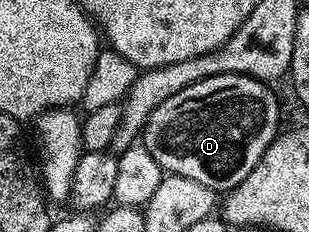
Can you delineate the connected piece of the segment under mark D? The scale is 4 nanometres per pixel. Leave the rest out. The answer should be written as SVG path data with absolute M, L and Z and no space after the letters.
M220 73L214 77L203 79L199 83L191 83L191 87L183 87L171 99L163 99L155 111L147 119L143 130L143 144L151 155L155 155L155 163L159 163L166 174L183 175L183 179L195 179L195 183L203 183L203 187L214 191L233 189L263 159L267 147L279 132L277 120L281 117L281 109L277 106L277 97L270 86L254 77L245 77L242 73Z

